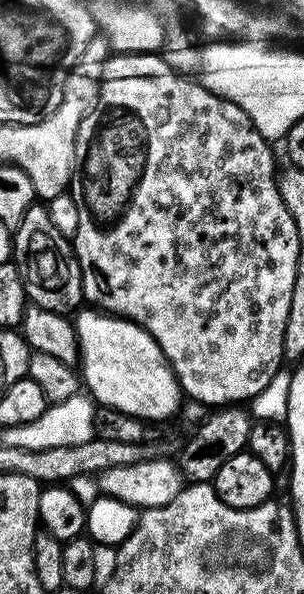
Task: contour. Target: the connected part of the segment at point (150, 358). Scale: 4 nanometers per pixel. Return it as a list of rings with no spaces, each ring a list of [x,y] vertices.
[[[101,310],[85,311],[76,313],[75,327],[79,368],[88,395],[98,405],[137,416],[146,422],[176,417],[183,403],[181,385],[155,338],[151,338],[146,328],[140,328],[128,318]]]

